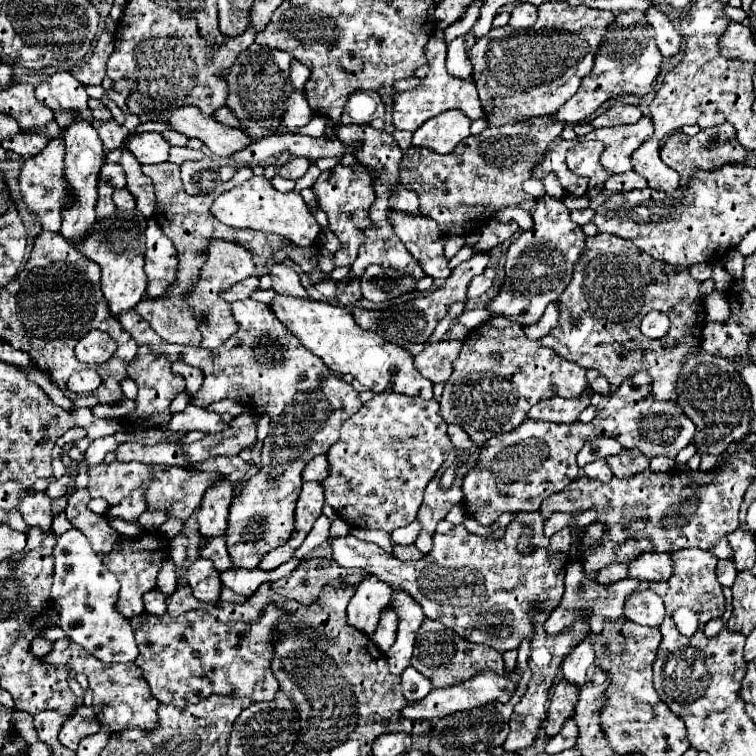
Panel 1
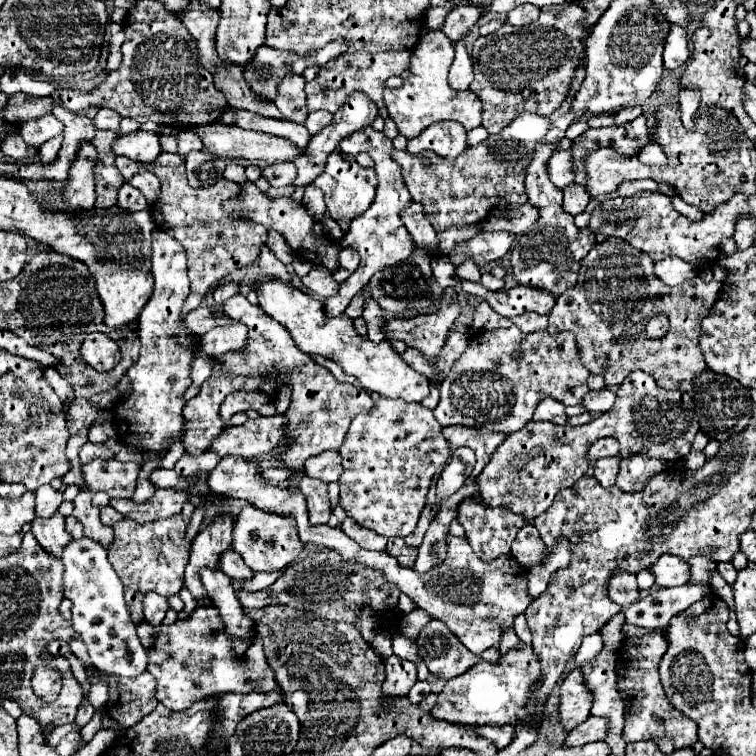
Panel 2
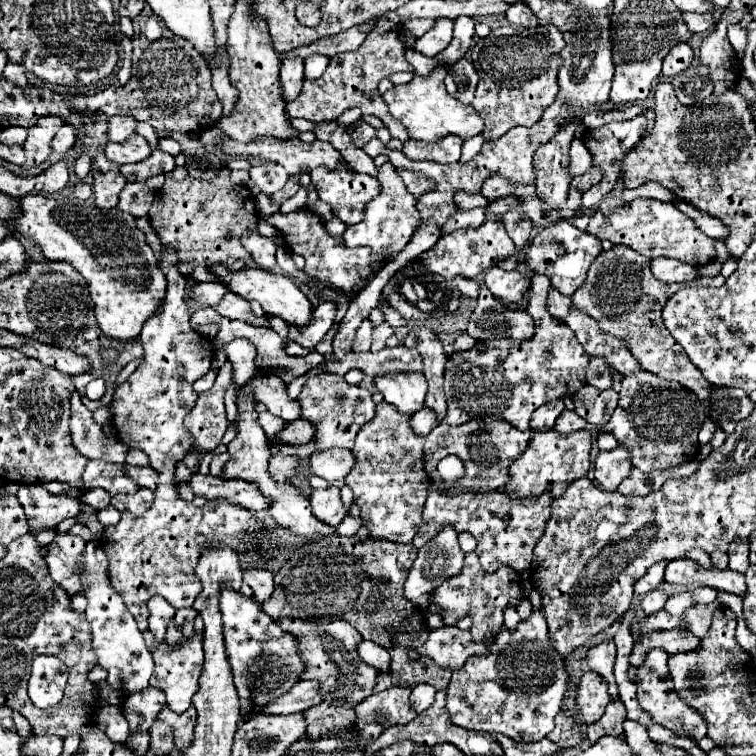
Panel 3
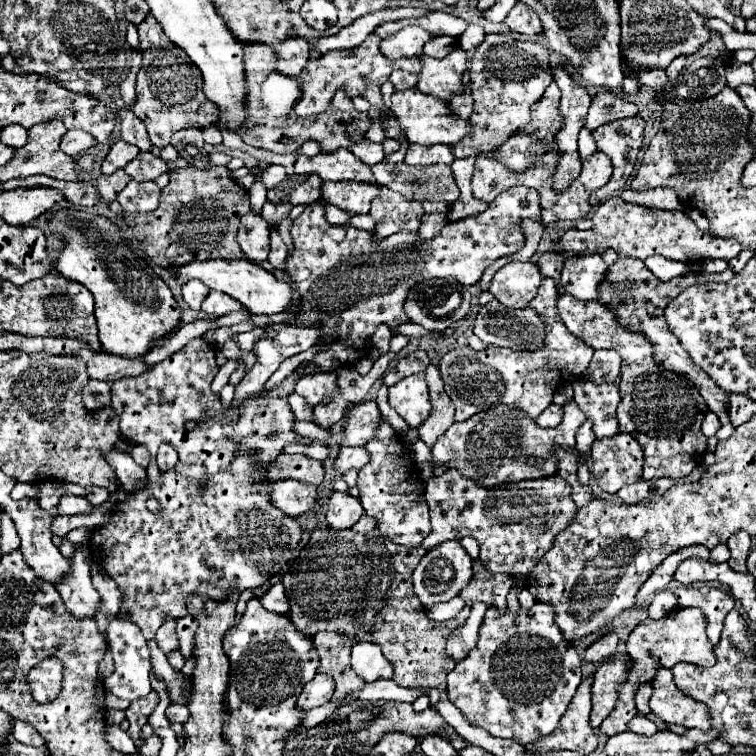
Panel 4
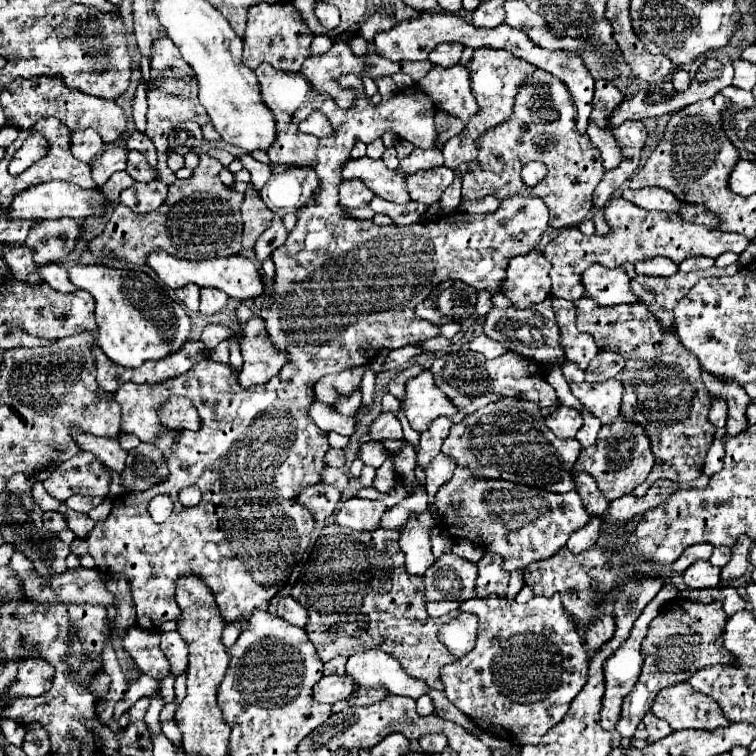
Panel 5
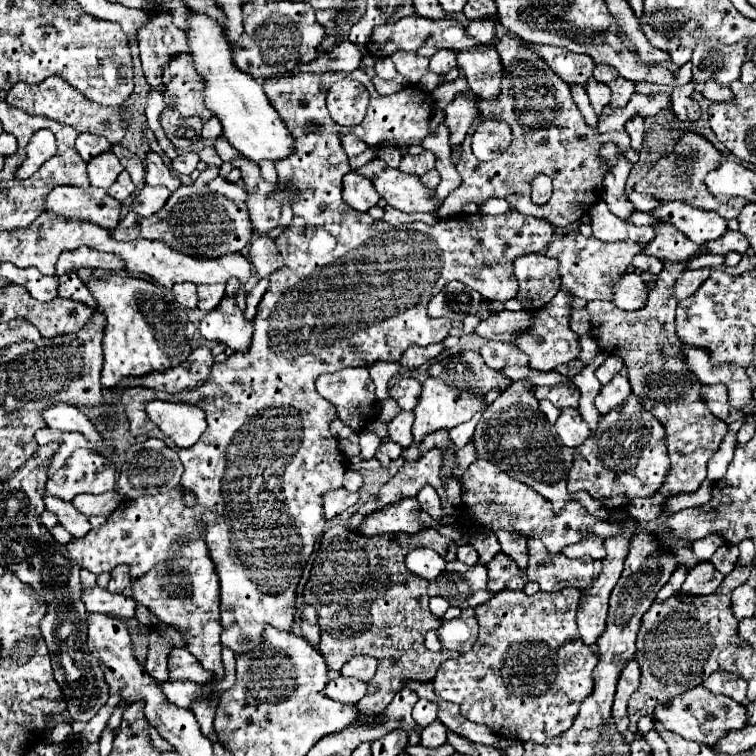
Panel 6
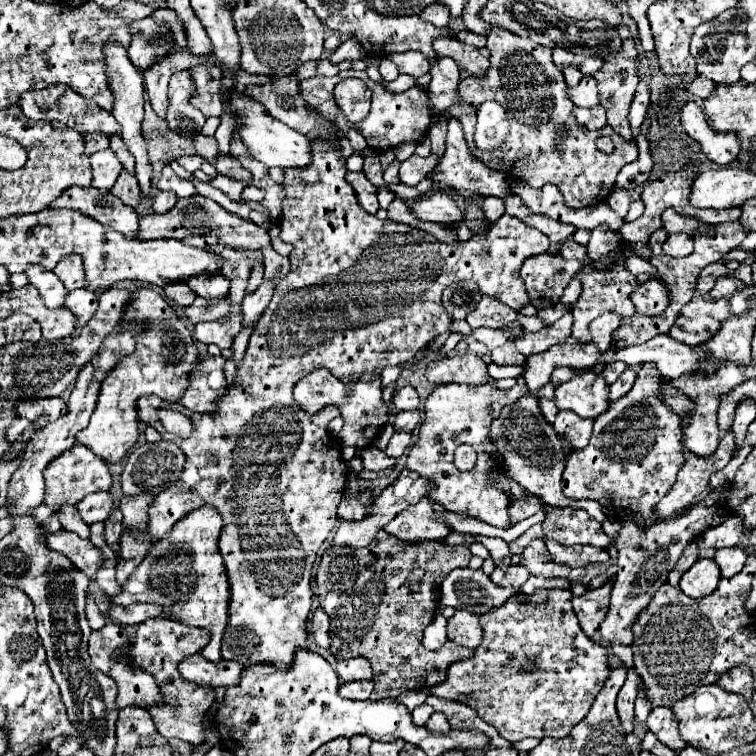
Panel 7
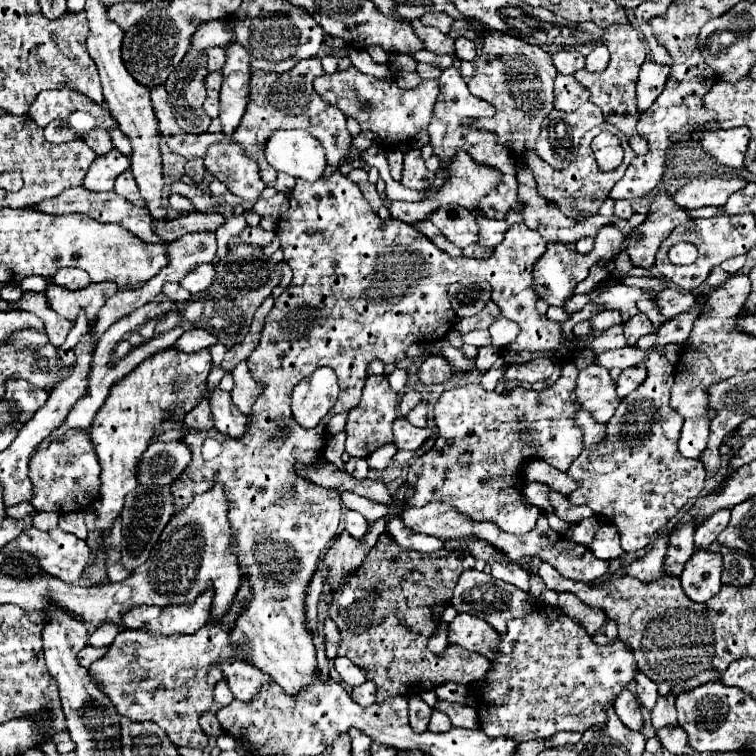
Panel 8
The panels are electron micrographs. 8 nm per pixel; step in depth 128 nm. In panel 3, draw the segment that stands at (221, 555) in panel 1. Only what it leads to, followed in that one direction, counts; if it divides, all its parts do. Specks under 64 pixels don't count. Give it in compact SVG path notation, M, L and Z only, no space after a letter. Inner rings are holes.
M246 568L242 570L244 582L254 590L258 602L266 602L274 592L274 574L260 570L260 568Z

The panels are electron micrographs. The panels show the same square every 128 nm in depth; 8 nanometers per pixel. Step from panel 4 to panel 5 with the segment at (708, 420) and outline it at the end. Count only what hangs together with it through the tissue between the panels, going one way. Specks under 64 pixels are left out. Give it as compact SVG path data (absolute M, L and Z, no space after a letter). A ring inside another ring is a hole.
M714 398L712 406L710 406L710 422L716 428L722 428L726 424L726 402L722 402L722 398Z

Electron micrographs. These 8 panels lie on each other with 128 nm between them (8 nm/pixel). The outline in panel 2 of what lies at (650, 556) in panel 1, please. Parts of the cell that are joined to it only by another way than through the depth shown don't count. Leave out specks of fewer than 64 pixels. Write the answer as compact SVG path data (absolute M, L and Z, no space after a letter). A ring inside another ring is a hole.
M664 554L662 558L658 558L658 562L650 568L656 576L656 584L658 586L682 586L686 582L690 582L690 566L672 554Z

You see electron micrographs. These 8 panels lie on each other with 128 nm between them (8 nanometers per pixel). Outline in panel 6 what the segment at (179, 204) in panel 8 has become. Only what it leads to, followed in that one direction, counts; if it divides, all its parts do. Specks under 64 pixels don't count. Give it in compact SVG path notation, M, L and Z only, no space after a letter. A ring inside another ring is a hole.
M144 186L136 194L134 210L140 216L152 216L152 214L156 214L166 204L168 196L170 196L170 192L168 192L166 186Z

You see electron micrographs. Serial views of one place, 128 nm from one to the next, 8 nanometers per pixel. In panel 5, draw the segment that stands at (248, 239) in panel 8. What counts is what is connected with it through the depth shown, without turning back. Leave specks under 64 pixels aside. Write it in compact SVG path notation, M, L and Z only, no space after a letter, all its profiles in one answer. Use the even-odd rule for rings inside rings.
M202 154L194 176L176 180L168 188L168 198L156 212L136 214L128 206L118 204L104 232L88 244L90 252L96 256L122 258L132 264L146 262L146 256L152 250L164 250L186 260L212 260L238 254L242 240L240 204L244 202L244 194L232 192L220 182L220 168L222 164L218 160Z

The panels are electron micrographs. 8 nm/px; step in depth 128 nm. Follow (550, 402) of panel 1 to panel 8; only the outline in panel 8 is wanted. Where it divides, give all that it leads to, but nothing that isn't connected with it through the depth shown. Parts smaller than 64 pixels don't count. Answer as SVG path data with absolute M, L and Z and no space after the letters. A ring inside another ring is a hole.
M578 410L576 414L576 424L584 434L584 446L592 446L592 444L600 444L606 438L606 424L594 422L594 418L590 418L588 410Z

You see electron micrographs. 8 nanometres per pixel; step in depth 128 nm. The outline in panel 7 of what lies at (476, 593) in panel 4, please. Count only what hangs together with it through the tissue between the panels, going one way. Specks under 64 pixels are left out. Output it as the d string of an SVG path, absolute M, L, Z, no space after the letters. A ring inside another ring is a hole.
M510 566L510 568L496 568L490 578L496 586L512 586L518 590L528 580L528 576L530 574L524 566Z

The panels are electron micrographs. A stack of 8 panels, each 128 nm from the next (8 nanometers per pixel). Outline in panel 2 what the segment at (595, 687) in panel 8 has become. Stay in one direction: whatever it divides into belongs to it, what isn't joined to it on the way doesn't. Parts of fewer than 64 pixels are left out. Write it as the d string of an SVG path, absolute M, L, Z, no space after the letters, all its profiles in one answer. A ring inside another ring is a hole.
M524 642L518 644L516 650L506 652L500 656L498 662L478 662L468 672L460 674L454 680L448 680L444 692L438 694L438 704L432 710L432 716L438 720L464 724L464 726L532 726L540 728L544 720L546 704L534 702L538 706L536 716L532 716L526 706L532 698L532 692L540 686L542 680L542 666L538 666L538 658L534 658L532 644L526 646Z

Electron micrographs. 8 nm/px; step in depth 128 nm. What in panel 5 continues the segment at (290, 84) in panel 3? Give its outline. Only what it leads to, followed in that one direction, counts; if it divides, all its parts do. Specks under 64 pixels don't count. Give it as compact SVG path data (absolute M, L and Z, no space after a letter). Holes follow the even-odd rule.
M258 2L250 8L248 14L242 62L246 62L250 70L258 68L258 64L262 62L268 62L284 72L300 72L302 62L310 56L312 38L314 32L306 26L306 22L302 22L300 14L294 14L294 6L284 2L276 2L274 6L266 2Z

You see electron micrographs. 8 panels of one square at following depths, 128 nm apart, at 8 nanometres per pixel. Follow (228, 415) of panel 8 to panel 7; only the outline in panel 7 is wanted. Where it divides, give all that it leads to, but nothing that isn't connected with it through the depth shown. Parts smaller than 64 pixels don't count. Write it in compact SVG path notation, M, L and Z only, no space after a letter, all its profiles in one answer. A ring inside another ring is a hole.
M264 280L256 292L252 292L250 296L244 296L244 302L242 302L242 316L244 316L244 324L248 328L252 328L258 318L262 316L262 312L266 310L270 298L272 298L272 292L274 292L274 286L270 280ZM206 356L196 362L196 370L190 372L190 388L180 400L192 412L212 412L218 398L226 394L228 384L224 376L224 356Z

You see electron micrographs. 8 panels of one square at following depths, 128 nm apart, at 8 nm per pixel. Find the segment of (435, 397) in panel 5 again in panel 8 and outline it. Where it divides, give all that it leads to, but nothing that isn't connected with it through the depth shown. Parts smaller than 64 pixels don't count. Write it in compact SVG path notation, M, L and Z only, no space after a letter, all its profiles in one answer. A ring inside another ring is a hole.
M566 362L556 384L540 392L516 388L502 396L494 390L484 390L480 384L446 390L434 408L440 436L432 450L416 458L408 470L408 506L422 508L428 502L448 502L474 520L498 524L508 534L530 532L536 526L540 510L522 502L526 464L530 460L546 460L550 466L566 472L584 448L582 432L574 422L580 406L570 398L576 378L576 364ZM520 432L528 432L530 440L522 442L516 436ZM462 454L470 454L466 466L460 464Z

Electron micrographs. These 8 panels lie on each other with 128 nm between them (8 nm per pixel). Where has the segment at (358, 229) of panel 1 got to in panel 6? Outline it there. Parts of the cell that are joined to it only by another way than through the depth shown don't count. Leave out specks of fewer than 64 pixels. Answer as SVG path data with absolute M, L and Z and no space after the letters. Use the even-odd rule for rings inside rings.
M348 172L344 176L344 200L358 212L368 212L380 200L372 182L360 174Z

